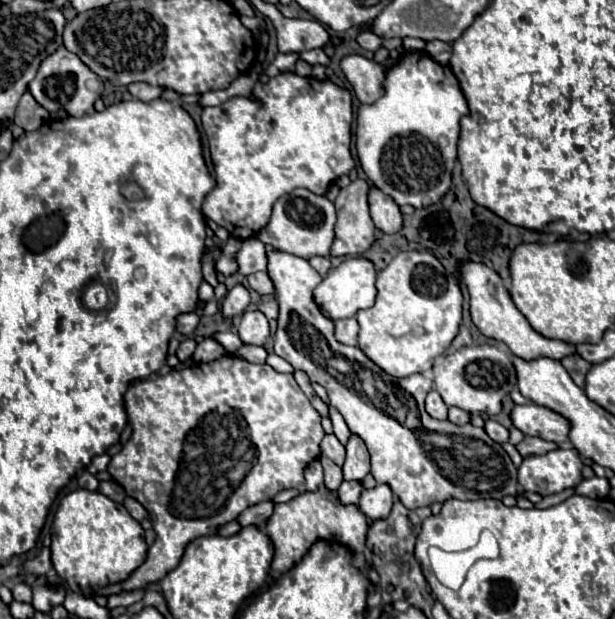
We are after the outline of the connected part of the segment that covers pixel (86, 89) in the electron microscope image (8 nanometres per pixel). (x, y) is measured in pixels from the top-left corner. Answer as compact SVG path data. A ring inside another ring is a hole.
M64 45L58 47L58 51L54 51L52 55L48 55L40 69L38 75L34 77L34 81L30 83L30 93L34 95L34 99L46 107L50 113L56 113L60 109L66 109L68 115L88 115L94 111L94 101L102 95L104 91L104 81L94 75L80 59L78 55L70 53Z

